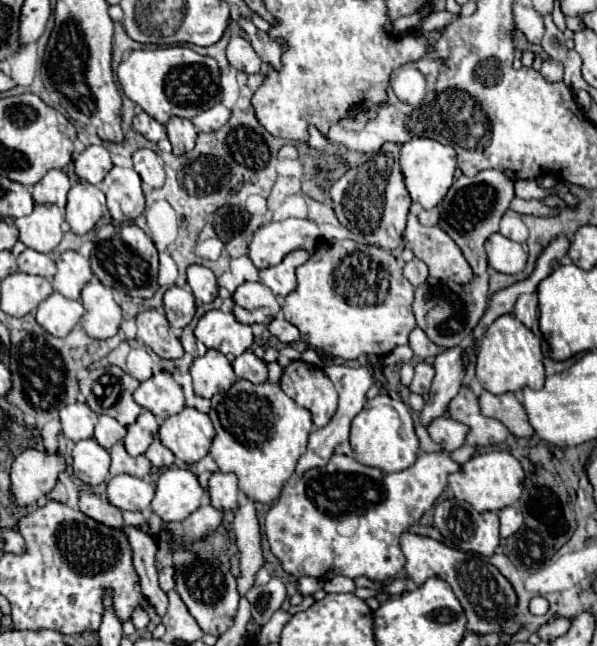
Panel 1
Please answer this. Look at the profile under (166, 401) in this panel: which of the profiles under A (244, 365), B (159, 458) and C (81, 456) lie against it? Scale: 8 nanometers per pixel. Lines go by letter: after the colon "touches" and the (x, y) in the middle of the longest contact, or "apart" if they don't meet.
A: apart
B: apart
C: apart

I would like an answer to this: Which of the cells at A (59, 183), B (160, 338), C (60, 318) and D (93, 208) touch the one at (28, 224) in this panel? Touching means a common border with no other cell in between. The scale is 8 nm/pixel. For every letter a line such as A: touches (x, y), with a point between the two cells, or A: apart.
A: touches (51, 204)
B: apart
C: apart
D: touches (67, 223)

